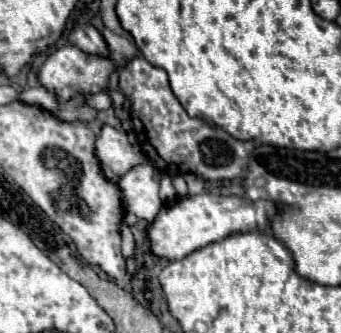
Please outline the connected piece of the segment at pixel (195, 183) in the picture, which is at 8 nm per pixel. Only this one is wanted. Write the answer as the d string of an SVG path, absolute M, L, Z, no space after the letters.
M192 173L186 175L186 183L188 183L188 195L198 195L204 191L204 181Z

